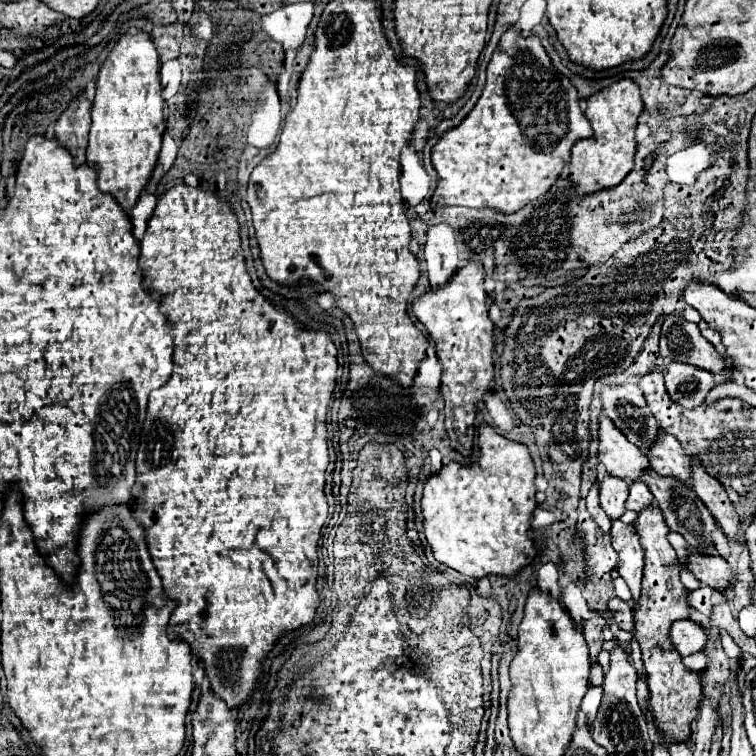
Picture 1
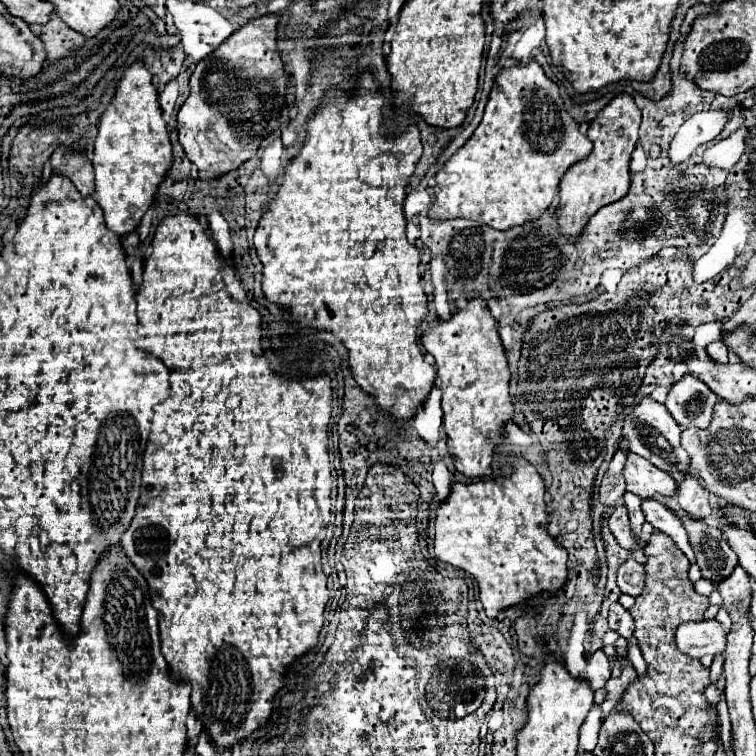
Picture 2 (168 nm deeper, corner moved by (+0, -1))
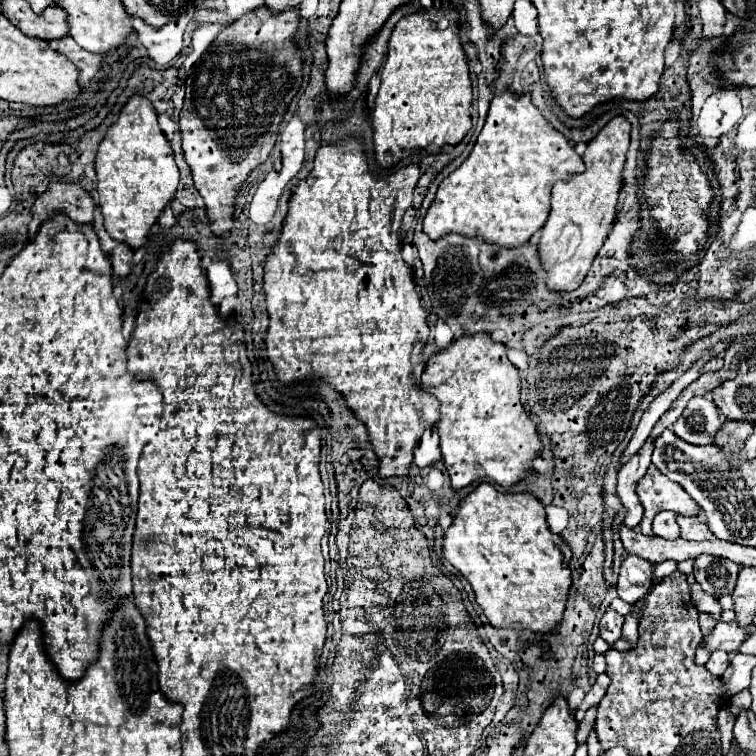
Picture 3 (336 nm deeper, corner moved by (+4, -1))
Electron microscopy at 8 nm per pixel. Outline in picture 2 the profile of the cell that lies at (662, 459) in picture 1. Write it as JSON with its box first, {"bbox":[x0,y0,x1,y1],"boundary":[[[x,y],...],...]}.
{"bbox":[676,474,712,518],"boundary":[[[680,474],[680,478],[676,482],[678,482],[676,498],[678,498],[680,508],[694,518],[710,516],[710,512],[712,512],[710,492],[706,488],[702,488],[700,480],[694,474]]]}

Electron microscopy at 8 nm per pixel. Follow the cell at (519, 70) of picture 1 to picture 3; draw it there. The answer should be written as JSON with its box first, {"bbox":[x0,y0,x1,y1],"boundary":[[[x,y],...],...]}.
{"bbox":[424,92,584,246],"boundary":[[[512,92],[496,96],[490,104],[486,124],[478,136],[478,142],[466,162],[452,172],[436,192],[436,200],[428,208],[424,218],[424,232],[438,240],[446,234],[464,234],[466,238],[480,238],[496,246],[522,246],[534,232],[538,232],[550,214],[550,188],[556,180],[568,180],[574,174],[584,172],[582,158],[574,152],[574,146],[556,132],[542,116],[542,112],[532,104],[528,94],[520,98]]]}

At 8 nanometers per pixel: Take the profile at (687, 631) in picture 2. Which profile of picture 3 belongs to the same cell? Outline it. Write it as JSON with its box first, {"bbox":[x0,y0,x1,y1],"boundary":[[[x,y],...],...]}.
{"bbox":[702,622,750,652],"boundary":[[[718,622],[716,628],[704,638],[702,648],[706,650],[726,650],[726,652],[734,652],[738,650],[738,646],[750,636],[750,628],[744,630],[738,626],[738,622]]]}

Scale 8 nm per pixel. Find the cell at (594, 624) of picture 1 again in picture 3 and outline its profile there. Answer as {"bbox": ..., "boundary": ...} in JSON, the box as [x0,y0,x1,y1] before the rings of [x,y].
{"bbox":[576,674,610,722],"boundary":[[[598,674],[598,678],[596,678],[596,682],[594,682],[592,690],[586,694],[586,698],[584,698],[582,706],[576,710],[576,722],[582,722],[582,716],[584,716],[584,712],[586,712],[588,708],[598,706],[598,702],[604,698],[604,694],[606,694],[608,686],[610,686],[610,678],[608,678],[606,674]]]}

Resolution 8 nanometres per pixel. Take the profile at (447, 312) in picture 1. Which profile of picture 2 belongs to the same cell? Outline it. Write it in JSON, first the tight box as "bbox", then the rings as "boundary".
{"bbox":[422,296,514,478],"boundary":[[[480,296],[466,300],[464,308],[452,312],[448,320],[436,320],[422,334],[422,344],[434,356],[442,388],[444,430],[454,466],[468,478],[490,476],[494,448],[502,442],[500,430],[512,420],[514,408],[508,394],[508,360],[498,336],[498,326]]]}

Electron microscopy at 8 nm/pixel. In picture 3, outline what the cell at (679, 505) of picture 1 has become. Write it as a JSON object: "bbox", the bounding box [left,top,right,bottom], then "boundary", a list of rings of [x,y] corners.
{"bbox":[694,554,740,600],"boundary":[[[702,554],[694,560],[694,578],[706,594],[720,600],[724,594],[732,594],[736,588],[740,566],[724,558]]]}

